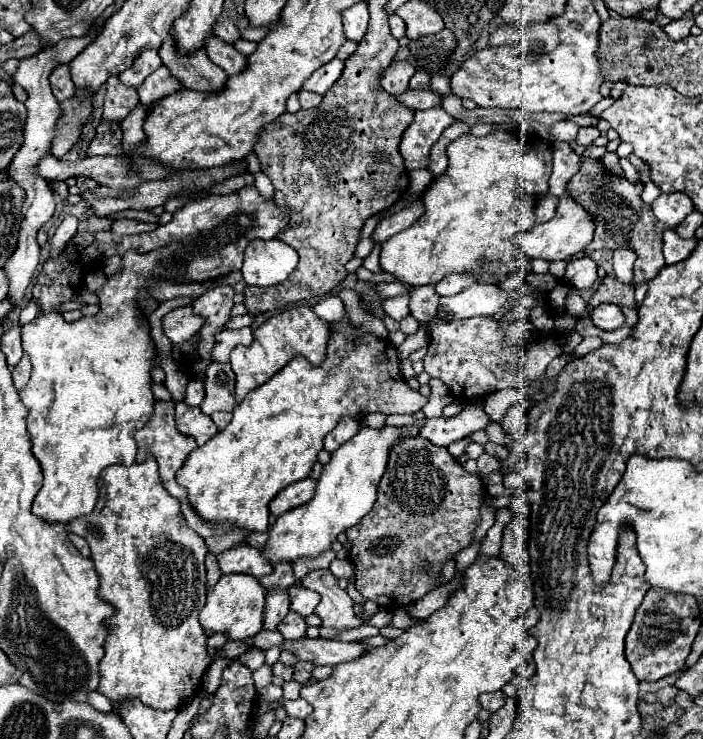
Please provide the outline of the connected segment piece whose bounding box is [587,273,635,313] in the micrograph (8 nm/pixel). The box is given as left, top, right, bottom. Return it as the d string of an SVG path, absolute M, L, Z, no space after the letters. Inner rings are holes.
M607 273L601 283L597 285L593 297L587 301L587 313L591 309L595 309L601 303L615 303L619 307L633 307L635 305L635 297L633 297L633 285L625 285L621 281L617 281L617 277L613 277L613 273Z

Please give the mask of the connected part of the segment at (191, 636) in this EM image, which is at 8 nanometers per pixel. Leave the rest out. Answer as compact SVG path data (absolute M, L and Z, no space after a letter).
M147 457L141 465L111 465L103 469L99 491L101 495L91 515L69 521L69 531L83 537L91 547L91 559L99 575L97 595L115 607L113 617L105 621L109 635L103 643L105 657L99 663L101 681L97 691L111 701L137 697L153 709L181 709L181 705L187 705L187 699L201 691L203 675L211 665L205 645L207 637L197 619L207 597L205 541L185 521L181 523L181 505L165 491L153 457Z

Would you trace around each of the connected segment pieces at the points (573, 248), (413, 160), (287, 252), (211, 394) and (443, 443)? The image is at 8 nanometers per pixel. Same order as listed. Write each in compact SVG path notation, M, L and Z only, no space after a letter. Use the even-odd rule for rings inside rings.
M565 193L559 197L557 215L551 221L543 223L543 225L535 225L531 231L517 235L517 245L525 251L525 255L529 259L547 259L547 261L563 259L563 261L567 261L575 253L581 253L587 249L587 245L593 241L593 231L595 231L593 215L583 205L579 205L573 197L569 197Z
M443 107L415 111L413 123L407 127L399 143L405 169L425 169L429 165L431 147L453 121L455 119Z
M253 239L245 249L243 279L247 285L271 287L283 283L297 267L297 253L279 239Z
M211 363L205 377L205 399L199 409L205 415L235 409L235 373L229 363Z
M467 405L459 415L455 417L437 417L437 419L429 419L427 425L419 431L419 435L427 441L431 441L433 445L439 447L449 447L451 443L479 431L485 429L489 425L489 415L483 411L483 405Z

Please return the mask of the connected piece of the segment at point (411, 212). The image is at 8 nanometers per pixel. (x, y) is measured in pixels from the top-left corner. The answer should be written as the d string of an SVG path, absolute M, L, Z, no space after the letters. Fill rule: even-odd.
M417 199L415 203L411 203L411 205L409 205L407 209L403 209L401 213L397 213L397 215L393 215L393 217L389 217L389 219L383 219L383 221L375 227L375 231L373 231L373 235L371 235L373 241L375 241L375 243L387 241L387 239L393 237L395 233L411 227L411 225L421 217L421 213L423 213L423 203L421 203L421 199Z

